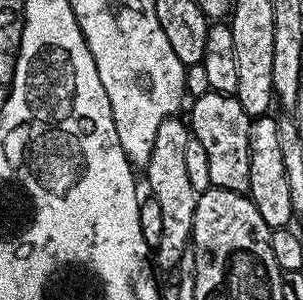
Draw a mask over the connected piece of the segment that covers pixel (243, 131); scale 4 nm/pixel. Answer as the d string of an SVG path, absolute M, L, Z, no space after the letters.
M209 89L206 94L195 97L190 103L188 125L193 138L200 140L208 155L208 180L211 186L228 192L246 194L250 189L250 123L252 121L240 108L240 100L233 94L221 94Z

